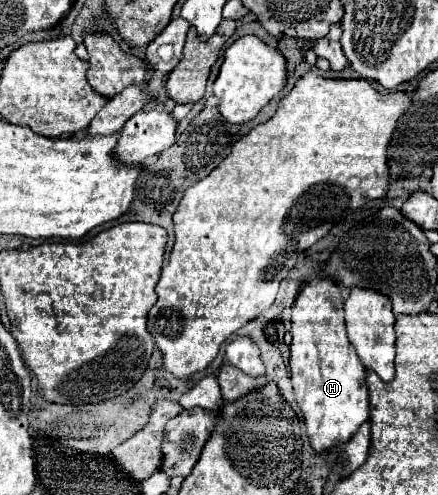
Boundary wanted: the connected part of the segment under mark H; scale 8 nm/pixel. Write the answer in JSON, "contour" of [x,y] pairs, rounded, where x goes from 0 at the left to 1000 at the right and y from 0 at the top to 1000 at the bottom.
{"contour":[[[719,562],[687,582],[669,618],[664,679],[669,691],[664,691],[664,723],[660,723],[660,760],[664,760],[674,808],[696,844],[710,905],[724,917],[733,917],[774,893],[792,893],[801,877],[811,877],[820,861],[842,848],[842,796],[833,784],[838,747],[820,731],[811,703],[792,683],[788,646],[783,646],[783,606],[769,574],[760,574],[747,562]]]}

